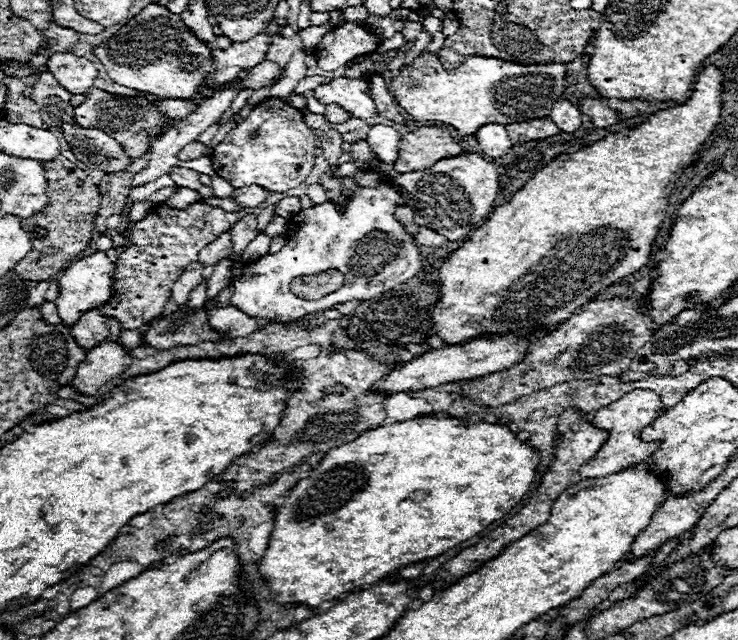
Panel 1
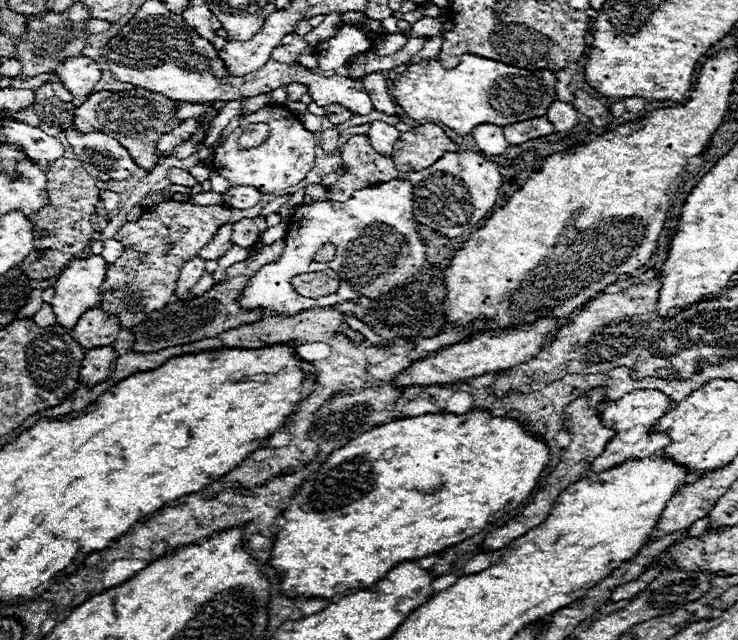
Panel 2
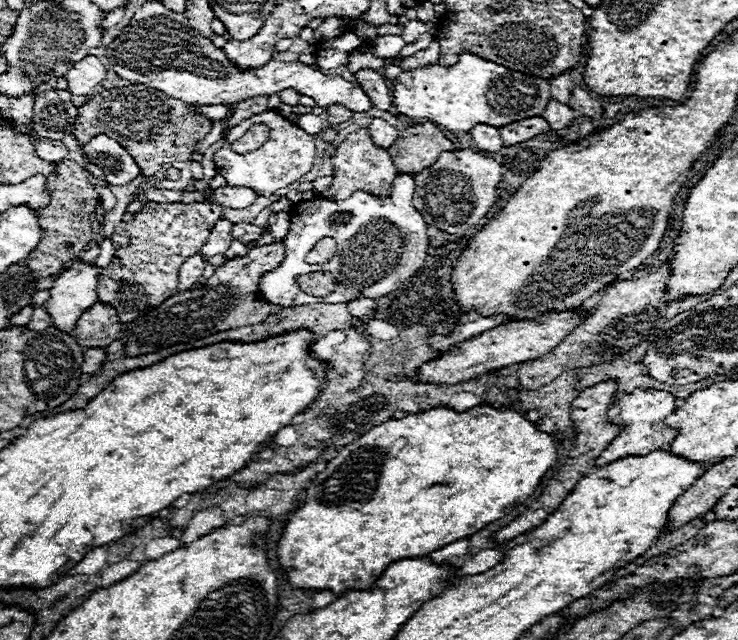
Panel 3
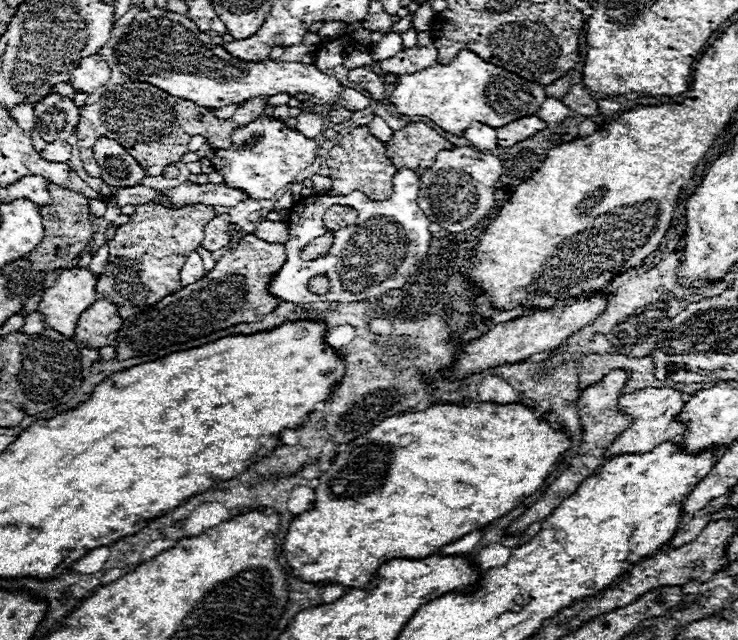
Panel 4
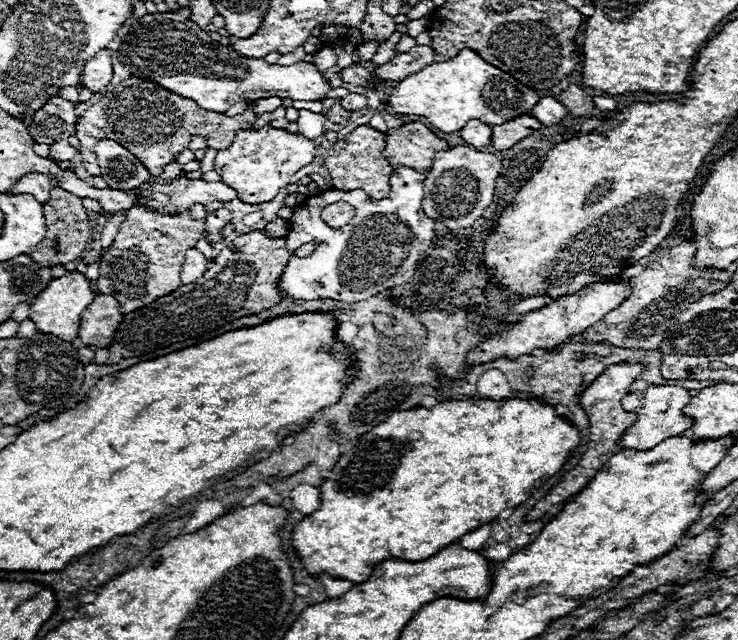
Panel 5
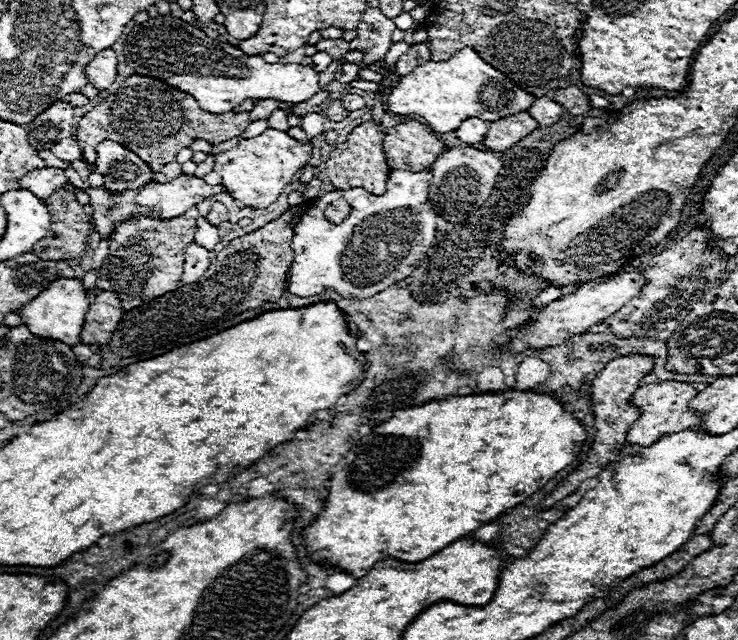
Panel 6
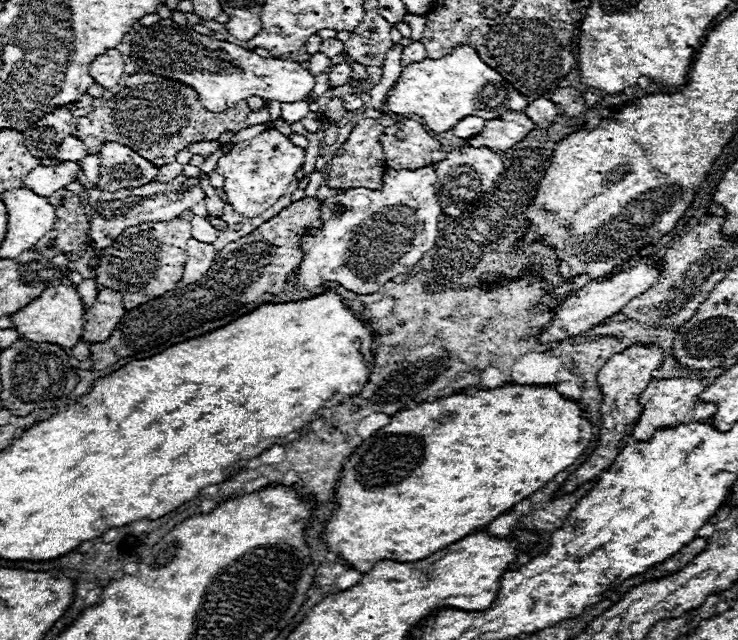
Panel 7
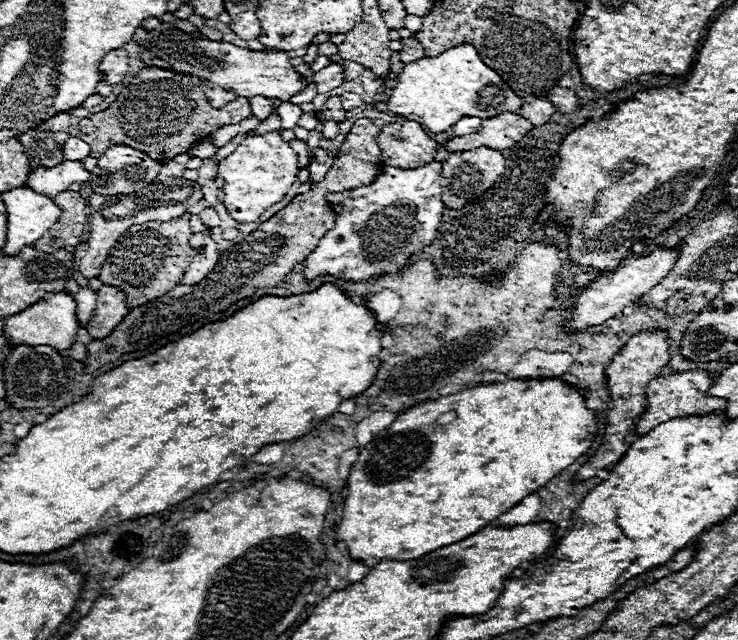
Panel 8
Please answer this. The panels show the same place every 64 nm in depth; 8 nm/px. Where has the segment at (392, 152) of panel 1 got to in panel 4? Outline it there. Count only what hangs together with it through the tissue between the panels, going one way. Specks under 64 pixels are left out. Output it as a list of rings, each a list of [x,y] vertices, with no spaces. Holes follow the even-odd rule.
[[[375,116],[367,126],[370,133],[382,142],[386,142],[388,138],[392,137],[393,130],[381,117]]]

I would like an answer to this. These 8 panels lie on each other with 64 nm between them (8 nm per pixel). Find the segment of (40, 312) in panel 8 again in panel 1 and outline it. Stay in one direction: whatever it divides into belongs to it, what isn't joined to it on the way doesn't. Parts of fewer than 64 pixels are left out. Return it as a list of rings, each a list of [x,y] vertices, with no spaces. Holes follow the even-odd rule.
[[[96,252],[92,256],[86,256],[64,270],[64,274],[58,280],[60,294],[54,300],[62,324],[74,326],[80,320],[80,314],[88,312],[92,308],[100,308],[110,300],[110,284],[112,284],[110,274],[112,274],[112,270],[114,270],[114,264],[106,258],[104,252]]]

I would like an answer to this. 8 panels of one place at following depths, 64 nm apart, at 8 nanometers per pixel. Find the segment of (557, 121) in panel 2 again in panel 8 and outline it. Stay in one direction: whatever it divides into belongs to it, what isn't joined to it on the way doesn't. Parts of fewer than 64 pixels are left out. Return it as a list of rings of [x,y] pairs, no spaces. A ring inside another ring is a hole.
[[[536,98],[534,102],[522,104],[522,108],[520,108],[518,114],[522,114],[524,118],[528,118],[528,122],[532,122],[534,126],[540,126],[540,124],[548,122],[554,112],[556,112],[556,106],[552,102]]]

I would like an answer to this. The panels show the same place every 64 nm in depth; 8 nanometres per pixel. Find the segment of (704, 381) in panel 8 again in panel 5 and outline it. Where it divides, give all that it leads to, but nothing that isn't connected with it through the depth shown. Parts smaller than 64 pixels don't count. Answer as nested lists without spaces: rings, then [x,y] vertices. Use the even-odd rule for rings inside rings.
[[[650,384],[644,390],[636,390],[636,392],[628,394],[622,402],[622,408],[628,412],[636,412],[638,420],[624,432],[624,438],[620,438],[620,448],[648,450],[648,448],[656,446],[658,442],[662,442],[664,438],[690,430],[694,420],[690,416],[684,416],[684,412],[682,412],[684,406],[690,402],[690,398],[692,398],[690,390],[686,390],[682,386],[656,386],[656,384]]]

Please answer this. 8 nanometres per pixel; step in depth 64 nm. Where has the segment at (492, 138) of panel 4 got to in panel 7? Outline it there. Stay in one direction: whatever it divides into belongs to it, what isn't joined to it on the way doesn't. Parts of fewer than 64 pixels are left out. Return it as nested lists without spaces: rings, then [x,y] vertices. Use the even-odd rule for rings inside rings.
[[[466,116],[462,118],[454,128],[452,132],[458,136],[458,138],[472,138],[472,134],[478,134],[484,126],[484,120],[478,118],[478,116]]]

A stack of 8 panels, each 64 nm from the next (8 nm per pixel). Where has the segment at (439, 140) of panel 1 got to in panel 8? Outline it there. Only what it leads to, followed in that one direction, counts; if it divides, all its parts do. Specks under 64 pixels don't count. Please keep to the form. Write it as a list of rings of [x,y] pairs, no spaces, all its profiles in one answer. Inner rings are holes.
[[[404,120],[388,124],[378,136],[380,160],[388,166],[410,170],[434,160],[438,142],[434,142],[418,122]]]

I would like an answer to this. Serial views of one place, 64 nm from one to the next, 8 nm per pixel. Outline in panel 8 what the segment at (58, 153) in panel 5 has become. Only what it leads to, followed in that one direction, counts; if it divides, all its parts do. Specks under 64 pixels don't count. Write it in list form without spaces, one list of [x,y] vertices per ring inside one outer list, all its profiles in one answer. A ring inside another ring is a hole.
[[[70,136],[64,142],[62,152],[64,152],[64,158],[66,160],[84,160],[86,156],[90,156],[90,146],[84,140],[80,140],[76,136]]]

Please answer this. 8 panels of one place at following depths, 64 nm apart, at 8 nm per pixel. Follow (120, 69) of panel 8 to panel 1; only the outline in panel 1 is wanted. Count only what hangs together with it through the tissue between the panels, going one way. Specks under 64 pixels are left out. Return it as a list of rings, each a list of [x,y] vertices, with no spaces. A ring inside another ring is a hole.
[[[54,54],[48,60],[48,70],[70,94],[86,94],[98,76],[90,60],[74,54]]]

